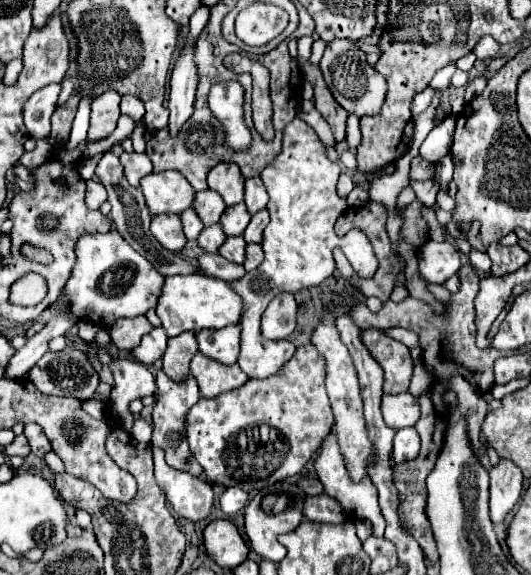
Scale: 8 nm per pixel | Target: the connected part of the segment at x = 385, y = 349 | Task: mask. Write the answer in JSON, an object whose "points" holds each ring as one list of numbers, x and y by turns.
{"points":[[376,328,362,330,362,342,384,370,384,394,408,392,414,368,410,350]]}

